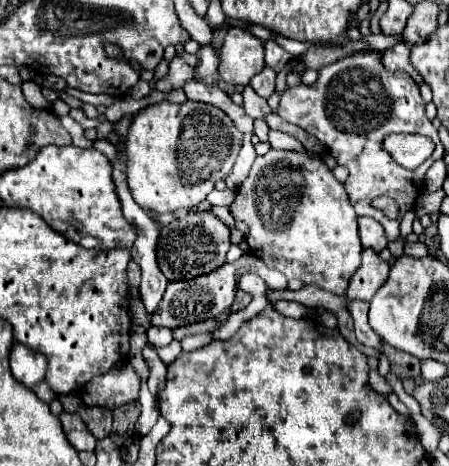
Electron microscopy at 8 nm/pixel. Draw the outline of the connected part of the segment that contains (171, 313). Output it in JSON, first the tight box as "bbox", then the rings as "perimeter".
{"bbox":[151,254,263,330],"perimeter":[[[243,254],[237,262],[223,264],[217,270],[203,274],[199,278],[191,278],[191,280],[183,280],[183,282],[169,282],[161,304],[157,306],[155,314],[151,316],[151,324],[175,330],[179,326],[195,324],[195,322],[201,322],[207,318],[215,318],[221,312],[227,312],[235,298],[239,276],[249,272],[249,268],[263,268],[263,262],[255,254]]]}

